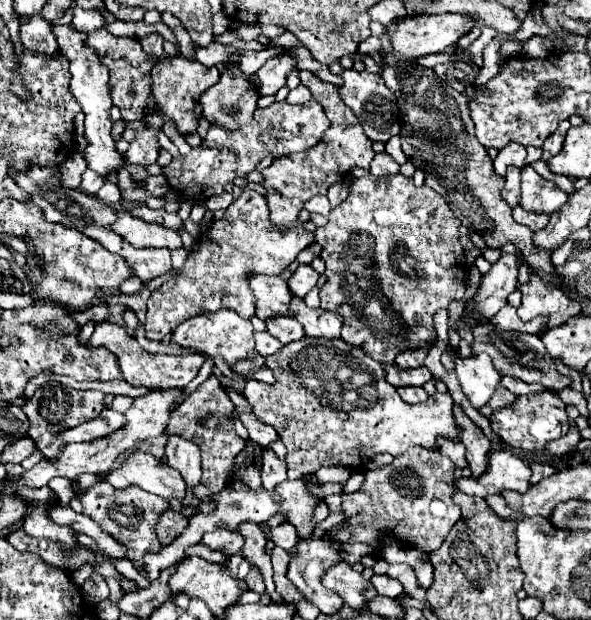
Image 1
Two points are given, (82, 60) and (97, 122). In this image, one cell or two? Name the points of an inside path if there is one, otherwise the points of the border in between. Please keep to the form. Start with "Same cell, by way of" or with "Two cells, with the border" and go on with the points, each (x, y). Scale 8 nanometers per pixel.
Same cell, by way of (86, 90)

